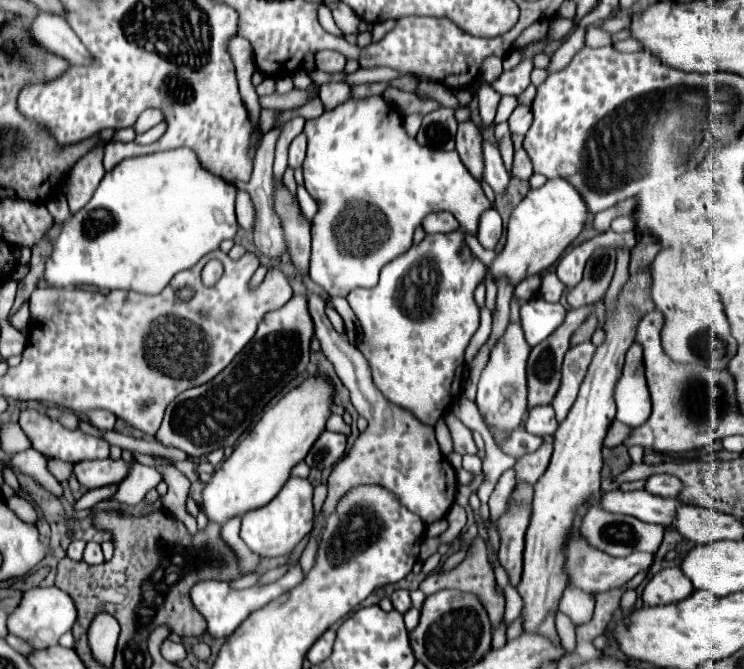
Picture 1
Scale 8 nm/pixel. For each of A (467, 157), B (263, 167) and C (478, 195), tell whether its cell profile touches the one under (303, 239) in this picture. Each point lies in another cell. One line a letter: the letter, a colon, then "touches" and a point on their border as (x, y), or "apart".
A: apart
B: touches (279, 218)
C: touches (310, 249)

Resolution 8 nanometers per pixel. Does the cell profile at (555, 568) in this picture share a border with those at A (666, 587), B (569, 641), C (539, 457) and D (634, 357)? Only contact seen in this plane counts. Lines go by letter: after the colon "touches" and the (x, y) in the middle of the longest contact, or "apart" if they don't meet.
A: apart
B: touches (555, 627)
C: touches (547, 465)
D: touches (619, 379)

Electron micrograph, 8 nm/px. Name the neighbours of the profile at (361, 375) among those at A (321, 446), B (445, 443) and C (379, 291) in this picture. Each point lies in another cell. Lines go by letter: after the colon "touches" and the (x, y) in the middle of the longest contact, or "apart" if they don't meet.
A: touches (338, 460)
B: touches (438, 444)
C: touches (384, 396)

